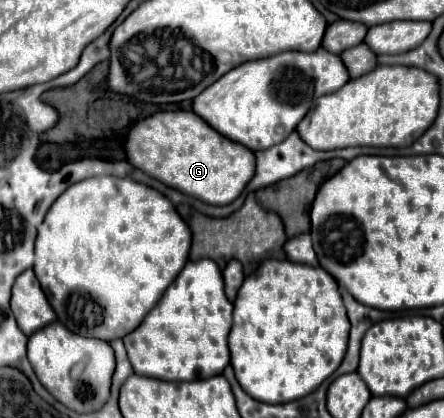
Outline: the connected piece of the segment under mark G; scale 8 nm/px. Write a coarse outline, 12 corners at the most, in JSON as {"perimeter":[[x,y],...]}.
{"perimeter":[[194,111],[128,133],[136,169],[210,205],[254,177],[254,151]]}

